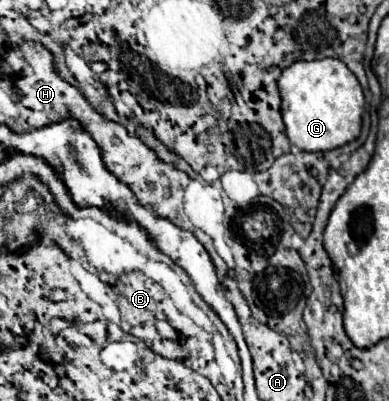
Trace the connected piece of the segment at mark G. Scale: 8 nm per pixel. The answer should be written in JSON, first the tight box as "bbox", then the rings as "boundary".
{"bbox":[279,58,365,150],"boundary":[[[339,58],[293,62],[279,78],[279,92],[285,133],[299,150],[333,150],[359,136],[365,104],[363,90],[355,74]]]}

